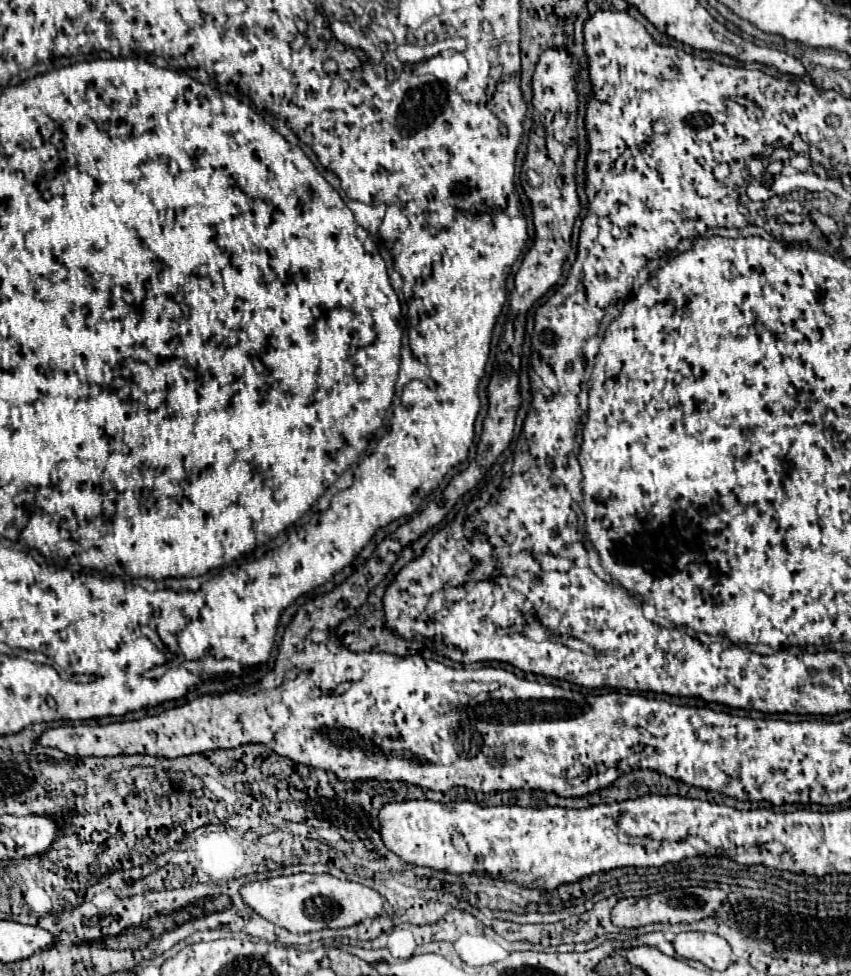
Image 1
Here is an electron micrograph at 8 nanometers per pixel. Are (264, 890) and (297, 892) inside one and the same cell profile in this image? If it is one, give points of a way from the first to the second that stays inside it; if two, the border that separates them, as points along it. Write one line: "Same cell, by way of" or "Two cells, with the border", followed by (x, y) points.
Same cell, by way of (281, 899)

